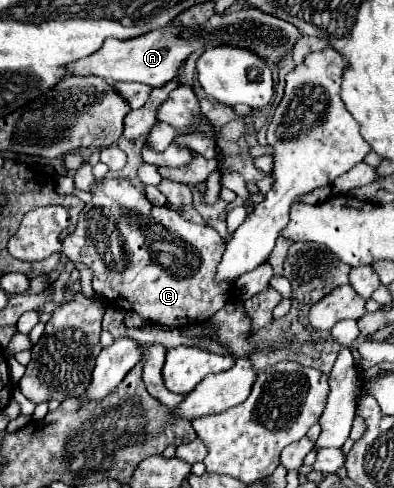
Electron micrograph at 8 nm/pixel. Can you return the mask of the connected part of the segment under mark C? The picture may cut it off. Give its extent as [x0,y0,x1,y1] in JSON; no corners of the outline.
[62,177,230,328]

